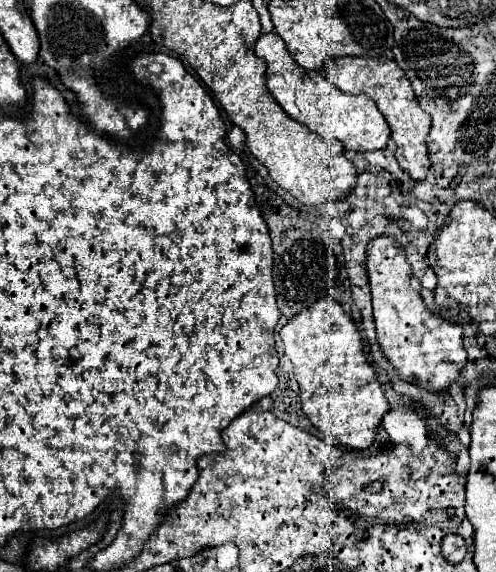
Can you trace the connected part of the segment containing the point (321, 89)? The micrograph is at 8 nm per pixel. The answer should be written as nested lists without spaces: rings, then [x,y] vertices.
[[[263,33],[255,45],[255,53],[267,61],[267,89],[295,121],[303,123],[321,137],[341,141],[343,147],[353,153],[373,153],[387,147],[387,141],[391,139],[389,125],[375,107],[375,101],[371,101],[367,95],[347,95],[327,77],[311,77],[291,59],[285,41],[277,33]]]

